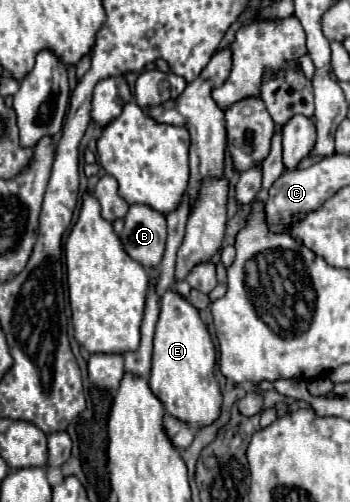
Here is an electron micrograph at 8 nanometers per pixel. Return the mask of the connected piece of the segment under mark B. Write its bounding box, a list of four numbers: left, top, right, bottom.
[119,204,167,268]

